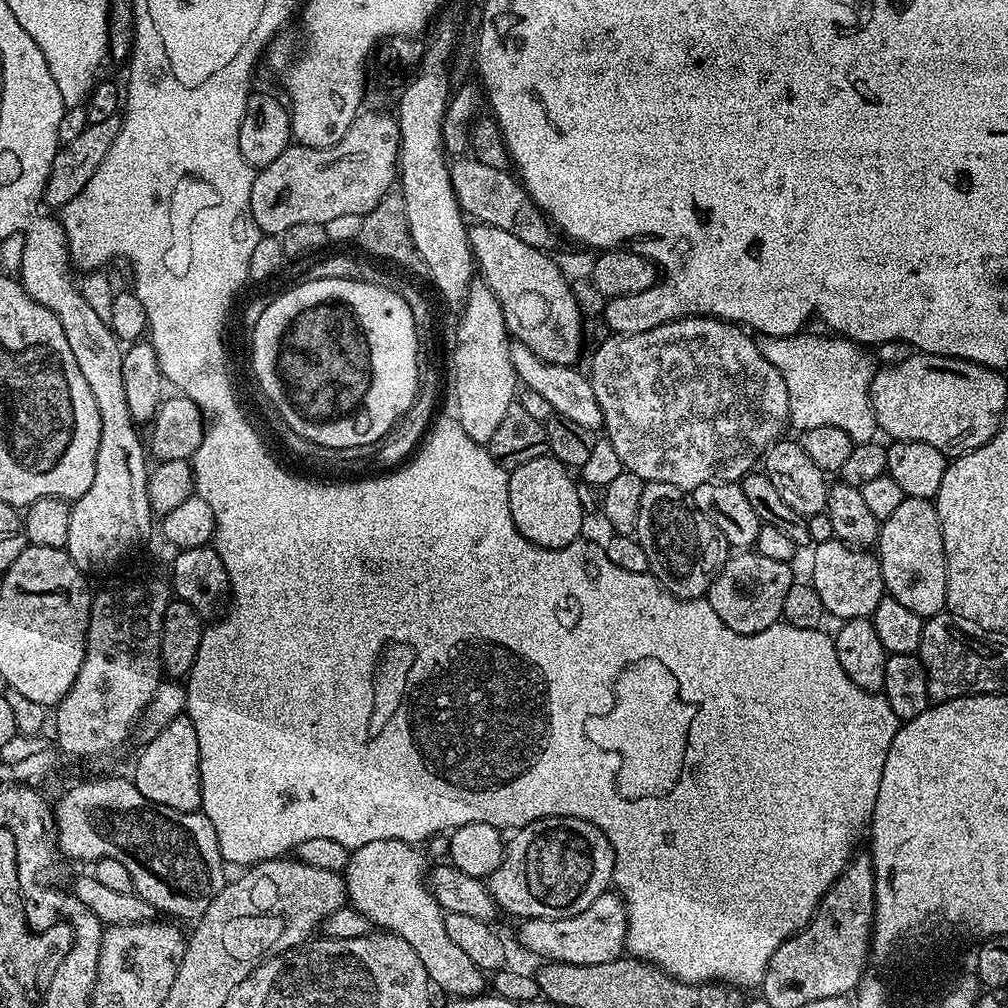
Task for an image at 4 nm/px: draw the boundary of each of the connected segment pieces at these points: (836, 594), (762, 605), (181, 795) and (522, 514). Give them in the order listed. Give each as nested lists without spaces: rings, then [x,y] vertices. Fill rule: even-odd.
[[[835,538],[817,544],[811,550],[810,583],[814,590],[818,590],[825,613],[829,617],[837,616],[840,622],[871,617],[878,602],[886,595],[879,559],[871,551],[851,548]]]
[[[740,550],[733,560],[723,561],[714,583],[708,589],[708,605],[722,618],[730,630],[738,634],[753,636],[770,625],[777,623],[782,617],[782,602],[786,602],[786,590],[794,582],[791,563],[774,562],[774,558],[766,558],[755,550]]]
[[[187,714],[174,718],[158,738],[139,749],[134,783],[150,802],[158,806],[170,806],[170,810],[195,812],[200,808],[200,763],[198,762],[198,734],[194,734],[194,722]]]
[[[551,454],[522,462],[508,474],[508,501],[514,526],[530,542],[543,548],[565,548],[581,539],[584,528],[584,504],[580,501],[573,473]]]

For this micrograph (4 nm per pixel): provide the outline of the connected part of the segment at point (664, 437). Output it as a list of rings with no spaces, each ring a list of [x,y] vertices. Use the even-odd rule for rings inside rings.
[[[686,316],[683,320],[669,320],[654,330],[646,330],[638,334],[613,334],[608,336],[596,348],[592,356],[592,372],[590,379],[594,386],[594,398],[598,398],[598,406],[602,410],[604,426],[603,435],[614,446],[618,458],[622,458],[624,471],[638,474],[649,484],[666,482],[670,486],[678,486],[691,490],[711,480],[739,481],[757,467],[764,453],[785,435],[784,427],[789,427],[786,383],[778,369],[763,356],[761,345],[749,335],[743,327],[729,321],[710,316]]]

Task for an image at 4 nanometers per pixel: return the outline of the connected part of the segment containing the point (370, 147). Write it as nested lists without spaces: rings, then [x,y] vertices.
[[[361,111],[356,117],[356,121],[350,126],[350,130],[346,130],[346,134],[342,138],[342,142],[338,142],[329,148],[307,148],[301,144],[293,143],[286,150],[282,150],[282,154],[278,154],[278,158],[274,158],[274,162],[270,162],[270,166],[259,169],[253,175],[252,189],[250,190],[250,214],[254,218],[254,222],[259,226],[261,233],[265,236],[280,236],[286,230],[290,230],[290,226],[302,226],[302,222],[314,222],[315,224],[326,225],[334,218],[339,218],[346,214],[358,214],[364,217],[370,210],[374,210],[374,206],[378,206],[378,202],[389,195],[388,188],[397,183],[398,180],[398,161],[400,159],[400,121],[395,115],[387,116],[384,112],[367,112]]]

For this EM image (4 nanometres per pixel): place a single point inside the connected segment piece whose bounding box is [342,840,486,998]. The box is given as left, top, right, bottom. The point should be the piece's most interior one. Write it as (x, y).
(386, 880)

